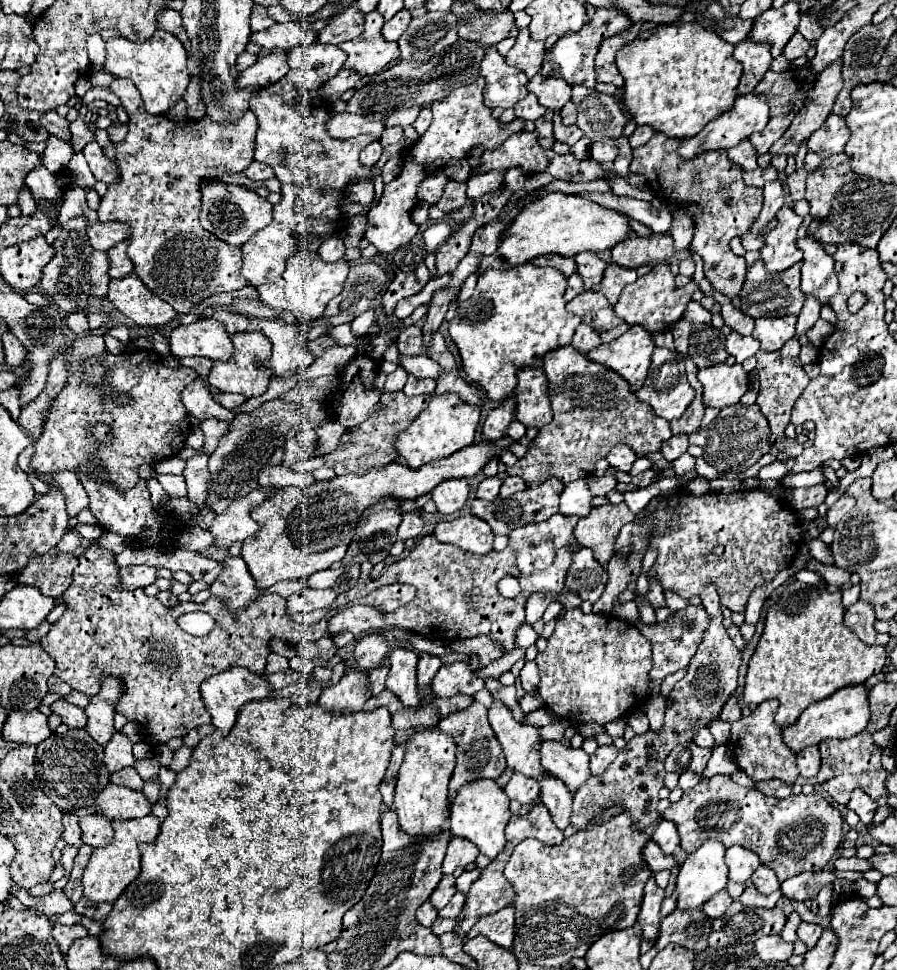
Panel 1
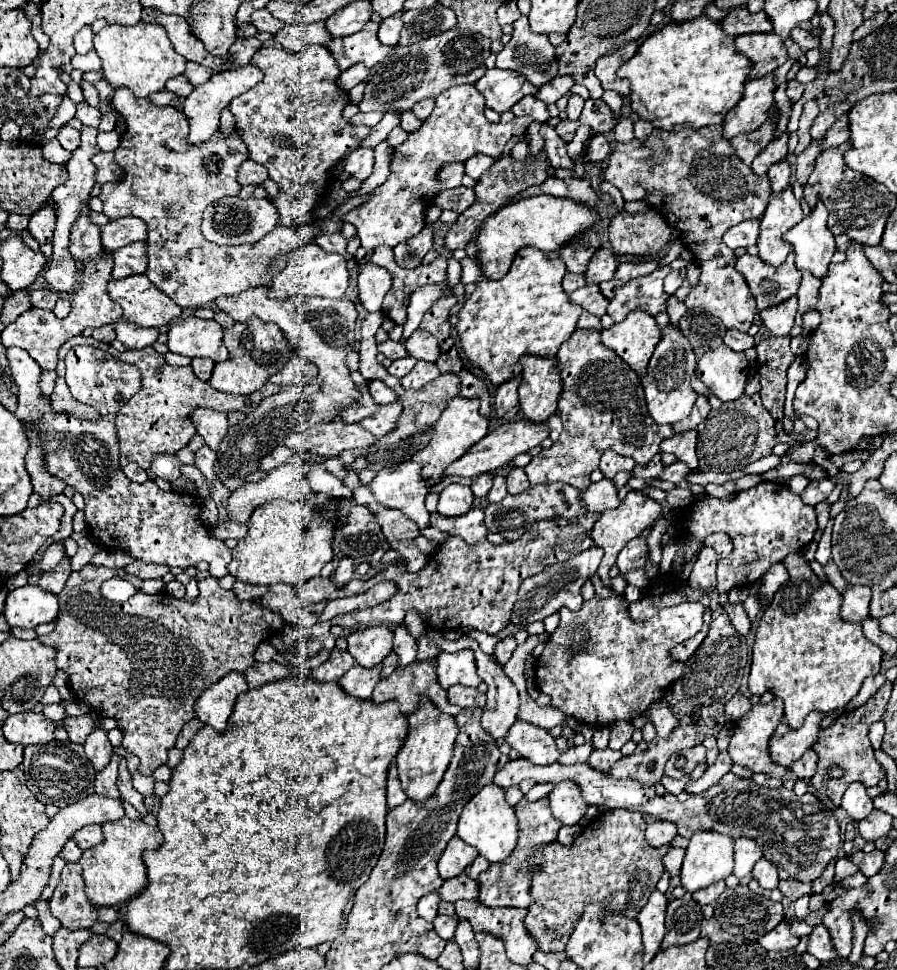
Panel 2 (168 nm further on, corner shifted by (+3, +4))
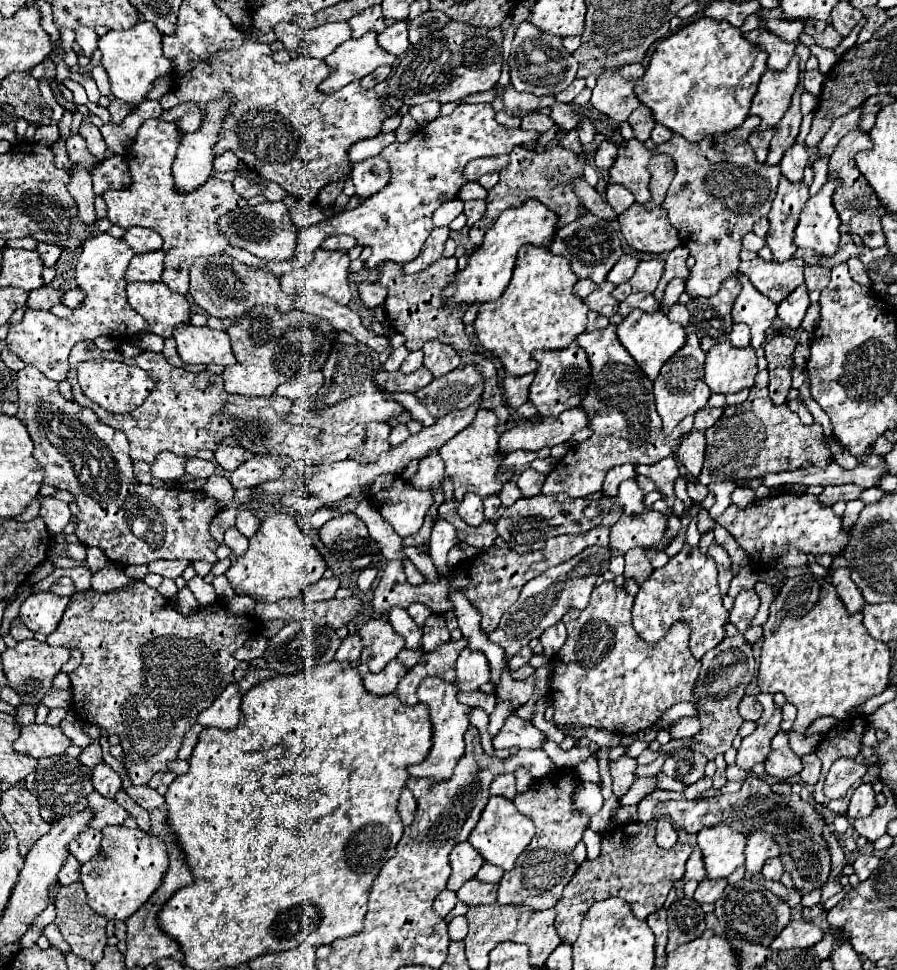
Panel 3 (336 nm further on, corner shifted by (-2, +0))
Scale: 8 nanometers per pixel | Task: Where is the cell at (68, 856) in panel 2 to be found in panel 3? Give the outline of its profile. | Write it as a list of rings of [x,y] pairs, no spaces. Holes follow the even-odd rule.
[[[69,855],[63,865],[65,867],[59,871],[59,877],[57,877],[59,879],[59,885],[65,887],[65,885],[71,885],[71,883],[79,881],[79,869],[81,869],[81,865],[73,859],[73,855]]]

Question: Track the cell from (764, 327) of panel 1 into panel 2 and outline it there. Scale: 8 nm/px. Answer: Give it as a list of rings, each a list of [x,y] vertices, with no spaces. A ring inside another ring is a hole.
[[[790,297],[782,305],[776,305],[776,307],[770,307],[770,309],[760,311],[762,327],[766,329],[766,333],[770,337],[782,337],[782,335],[788,335],[790,333],[790,329],[794,327],[796,305],[798,305],[798,299],[796,297]]]

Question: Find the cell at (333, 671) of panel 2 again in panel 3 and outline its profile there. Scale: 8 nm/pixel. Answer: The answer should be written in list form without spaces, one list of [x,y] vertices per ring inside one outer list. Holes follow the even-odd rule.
[[[353,633],[353,635],[347,635],[343,641],[341,641],[341,647],[337,649],[335,653],[335,661],[359,661],[361,657],[361,637],[359,633]]]

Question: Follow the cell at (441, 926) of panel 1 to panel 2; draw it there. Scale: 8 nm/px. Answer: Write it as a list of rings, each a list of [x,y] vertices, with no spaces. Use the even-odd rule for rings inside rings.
[[[438,915],[438,917],[434,919],[434,929],[436,929],[436,933],[438,933],[442,939],[450,941],[450,939],[454,937],[454,931],[456,931],[456,923],[458,923],[458,917],[456,917],[456,915],[454,915],[454,917]]]

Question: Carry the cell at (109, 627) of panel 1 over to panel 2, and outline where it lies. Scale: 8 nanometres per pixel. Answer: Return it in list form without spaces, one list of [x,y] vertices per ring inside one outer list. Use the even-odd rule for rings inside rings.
[[[84,565],[80,571],[70,573],[58,595],[60,613],[54,631],[38,637],[38,641],[56,649],[56,669],[70,677],[76,699],[118,721],[118,729],[124,733],[122,745],[140,759],[140,773],[150,775],[158,765],[166,763],[166,751],[174,747],[182,727],[196,719],[198,693],[230,671],[244,673],[254,663],[260,643],[270,633],[280,633],[286,621],[278,613],[262,609],[254,599],[240,601],[232,589],[222,589],[214,577],[198,583],[200,595],[196,603],[178,601],[168,593],[146,595],[140,589],[124,603],[108,601],[100,595],[100,585],[110,577],[126,579],[136,587],[142,585],[138,577],[126,575],[124,569]]]

